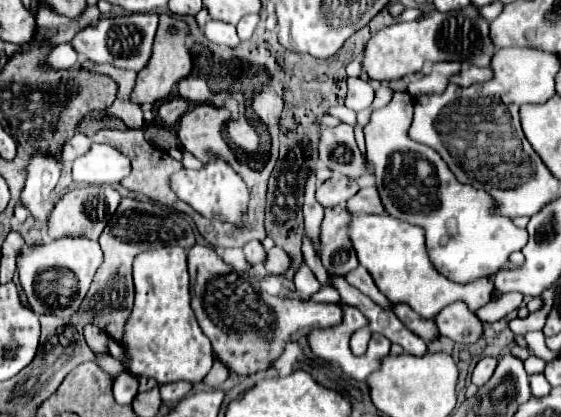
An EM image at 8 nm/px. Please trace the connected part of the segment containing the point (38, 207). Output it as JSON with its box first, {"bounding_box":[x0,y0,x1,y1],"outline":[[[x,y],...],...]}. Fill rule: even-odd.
{"bounding_box":[22,153,60,225],"outline":[[[32,153],[26,165],[26,185],[22,189],[22,205],[30,215],[46,225],[46,219],[54,207],[52,189],[60,177],[60,165],[52,153]]]}

